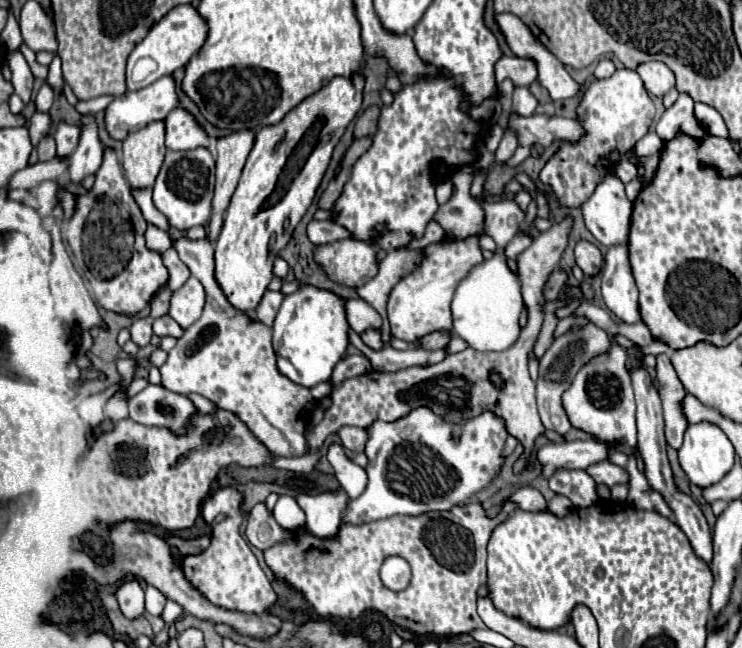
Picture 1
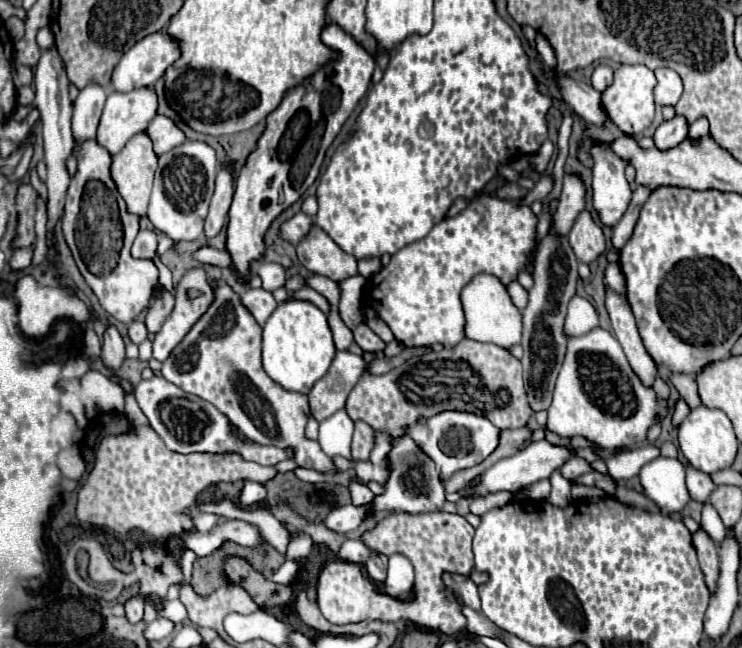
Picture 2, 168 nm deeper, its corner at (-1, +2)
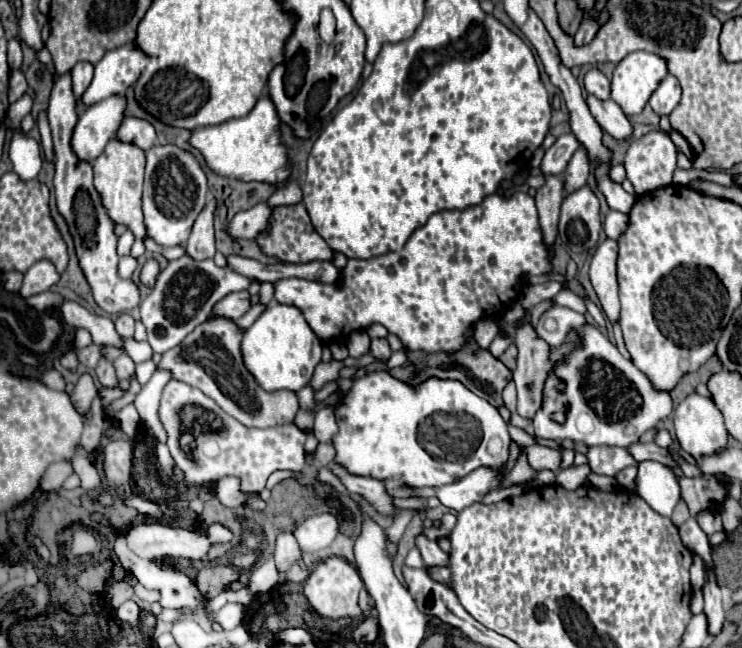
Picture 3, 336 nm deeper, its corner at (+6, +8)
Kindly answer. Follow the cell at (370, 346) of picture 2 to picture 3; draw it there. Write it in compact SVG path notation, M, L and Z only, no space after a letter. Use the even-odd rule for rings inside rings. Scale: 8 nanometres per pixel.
M373 338L369 352L371 352L377 360L381 360L381 362L385 362L385 360L391 356L391 350L389 350L389 344L387 344L385 338Z

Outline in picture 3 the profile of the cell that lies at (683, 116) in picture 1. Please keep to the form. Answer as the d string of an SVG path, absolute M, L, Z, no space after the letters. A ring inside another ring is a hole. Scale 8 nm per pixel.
M653 130L639 138L629 146L623 166L637 196L669 186L677 168L677 148L671 132Z

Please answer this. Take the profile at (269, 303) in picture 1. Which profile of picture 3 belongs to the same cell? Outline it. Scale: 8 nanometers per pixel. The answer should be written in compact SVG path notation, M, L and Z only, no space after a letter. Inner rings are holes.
M241 290L241 292L231 292L227 294L223 300L219 300L219 304L215 304L213 308L213 316L225 316L231 320L239 320L247 310L251 308L251 300L249 300L249 292Z

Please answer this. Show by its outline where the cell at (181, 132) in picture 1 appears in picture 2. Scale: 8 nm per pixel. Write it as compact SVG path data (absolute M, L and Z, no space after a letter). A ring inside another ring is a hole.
M154 116L152 122L148 124L148 128L144 130L144 134L152 140L154 152L158 156L170 152L174 146L180 146L186 140L184 132L166 116Z

